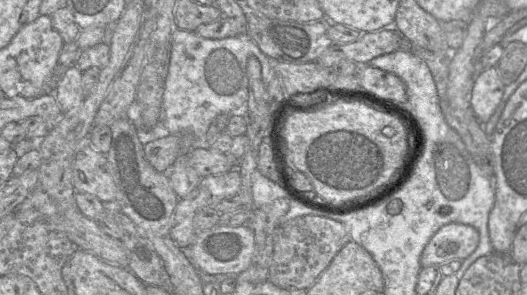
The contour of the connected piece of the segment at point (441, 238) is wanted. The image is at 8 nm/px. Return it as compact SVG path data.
M458 222L442 226L425 246L420 263L422 268L442 265L451 260L464 260L478 247L480 240L476 228Z

